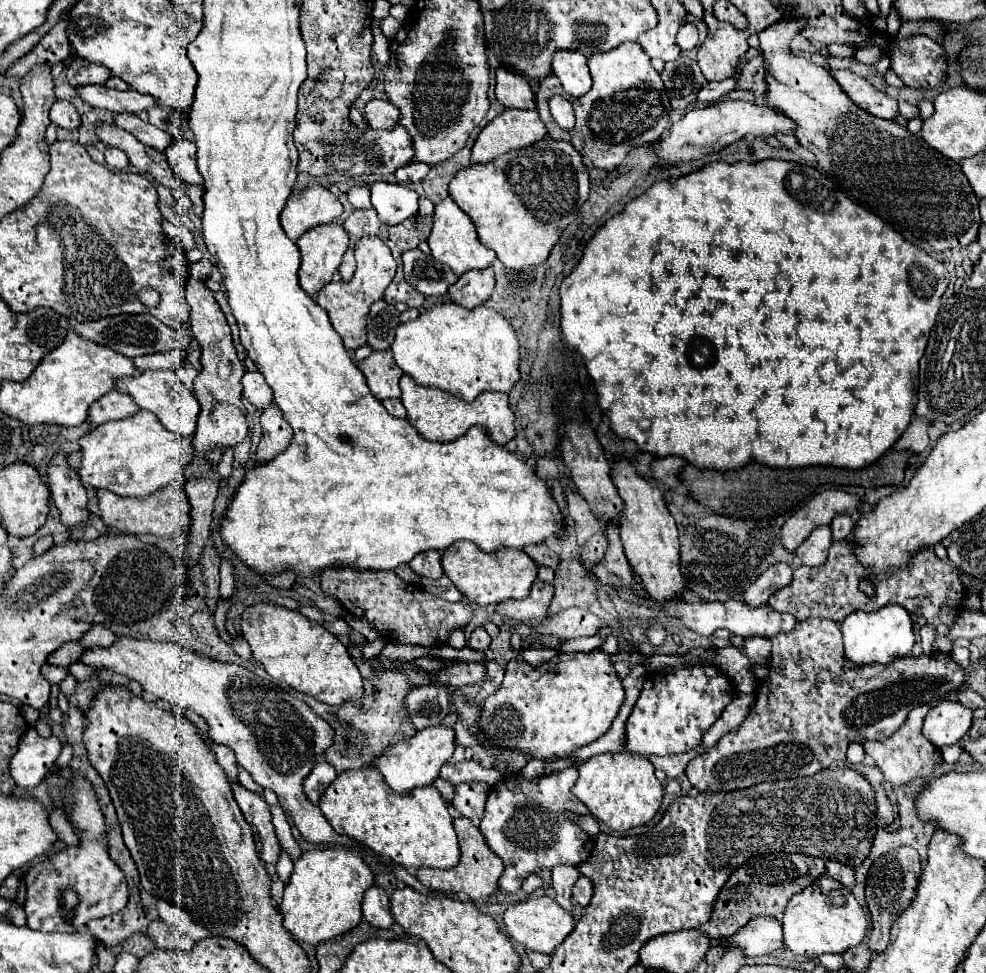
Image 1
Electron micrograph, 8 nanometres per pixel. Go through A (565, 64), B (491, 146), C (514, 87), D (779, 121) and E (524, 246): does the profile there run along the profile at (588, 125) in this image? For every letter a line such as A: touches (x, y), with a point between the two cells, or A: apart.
A: touches (572, 94)
B: touches (542, 121)
C: touches (535, 98)
D: touches (665, 134)
E: touches (569, 143)

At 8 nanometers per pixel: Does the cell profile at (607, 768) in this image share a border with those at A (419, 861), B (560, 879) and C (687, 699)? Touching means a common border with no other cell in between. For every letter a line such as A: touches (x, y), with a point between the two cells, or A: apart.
A: apart
B: apart
C: touches (636, 753)

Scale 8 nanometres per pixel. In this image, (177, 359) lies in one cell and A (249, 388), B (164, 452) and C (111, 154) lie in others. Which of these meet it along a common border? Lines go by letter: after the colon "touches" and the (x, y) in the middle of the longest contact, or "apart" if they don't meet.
A: apart
B: apart
C: apart

